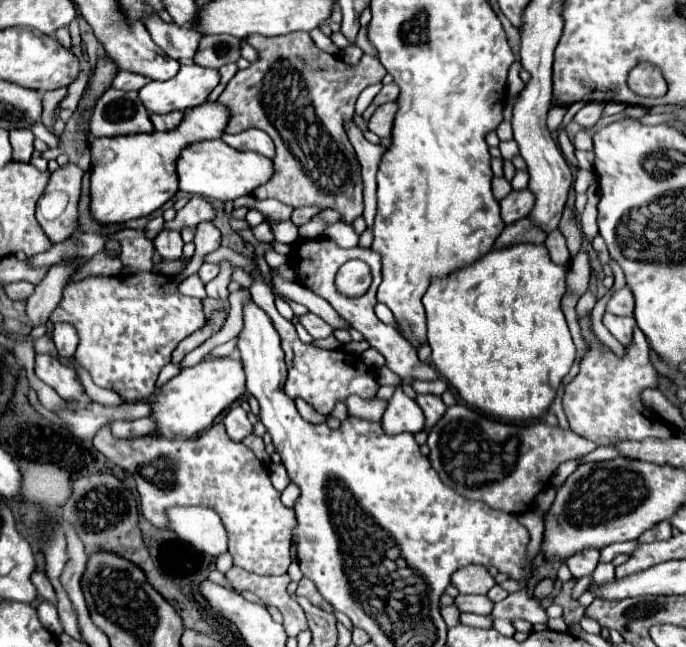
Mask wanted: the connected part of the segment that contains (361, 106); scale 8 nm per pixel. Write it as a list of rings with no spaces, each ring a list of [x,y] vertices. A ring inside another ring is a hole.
[[[375,84],[367,87],[362,93],[359,95],[356,104],[355,104],[355,113],[357,115],[362,115],[364,111],[371,105],[372,100],[378,94],[378,92],[382,88],[382,84]]]

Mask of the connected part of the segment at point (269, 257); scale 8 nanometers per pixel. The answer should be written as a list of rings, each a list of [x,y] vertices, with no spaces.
[[[266,250],[264,258],[266,258],[266,262],[268,262],[268,266],[270,266],[270,268],[278,268],[278,266],[288,264],[288,260],[290,260],[288,256],[278,254],[278,252],[274,252],[274,250]]]

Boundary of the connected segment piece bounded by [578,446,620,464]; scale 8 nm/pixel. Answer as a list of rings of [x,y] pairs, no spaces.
[[[596,448],[594,452],[586,454],[578,464],[584,464],[584,462],[600,462],[600,460],[612,460],[612,458],[618,458],[620,452],[616,448]]]

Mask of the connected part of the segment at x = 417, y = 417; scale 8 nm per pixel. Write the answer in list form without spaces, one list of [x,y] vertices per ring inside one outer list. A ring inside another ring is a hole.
[[[398,388],[394,392],[392,400],[388,402],[380,424],[386,430],[386,434],[390,434],[390,436],[400,434],[400,432],[416,434],[416,432],[424,430],[424,414],[422,414],[420,406]]]

